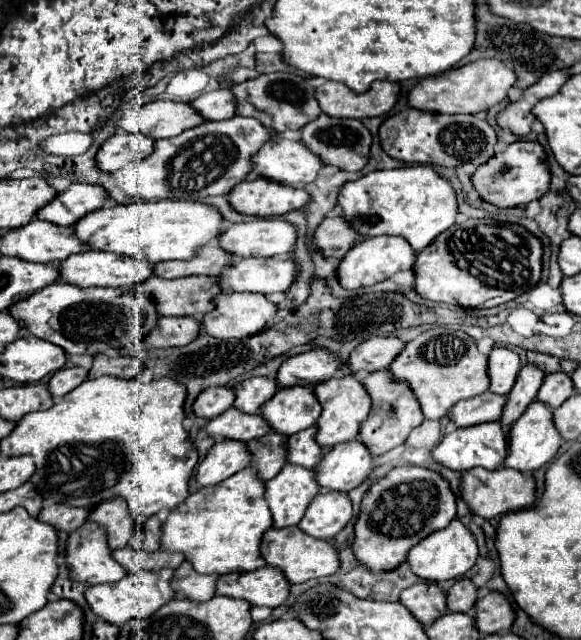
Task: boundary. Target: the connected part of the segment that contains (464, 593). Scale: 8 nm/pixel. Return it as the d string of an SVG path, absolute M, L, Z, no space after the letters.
M459 579L447 591L447 597L449 597L449 601L447 601L449 611L471 613L473 605L477 603L477 585L471 579Z

